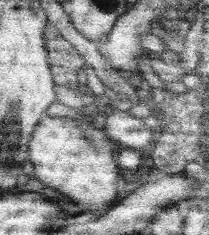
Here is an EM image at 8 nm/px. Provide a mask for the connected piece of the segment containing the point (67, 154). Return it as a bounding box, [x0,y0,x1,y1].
[28,117,120,210]

